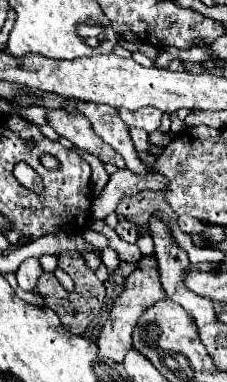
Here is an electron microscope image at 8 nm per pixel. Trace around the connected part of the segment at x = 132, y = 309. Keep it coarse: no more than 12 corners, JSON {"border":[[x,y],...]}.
{"border":[[155,254],[141,256],[101,326],[97,350],[123,362],[139,316],[165,300]]}

